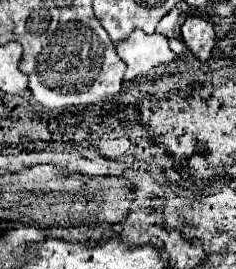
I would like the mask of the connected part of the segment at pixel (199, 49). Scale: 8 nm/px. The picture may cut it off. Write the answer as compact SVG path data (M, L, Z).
M188 17L182 25L182 41L194 53L194 57L202 63L210 59L210 51L214 47L214 27L210 21L200 17Z

